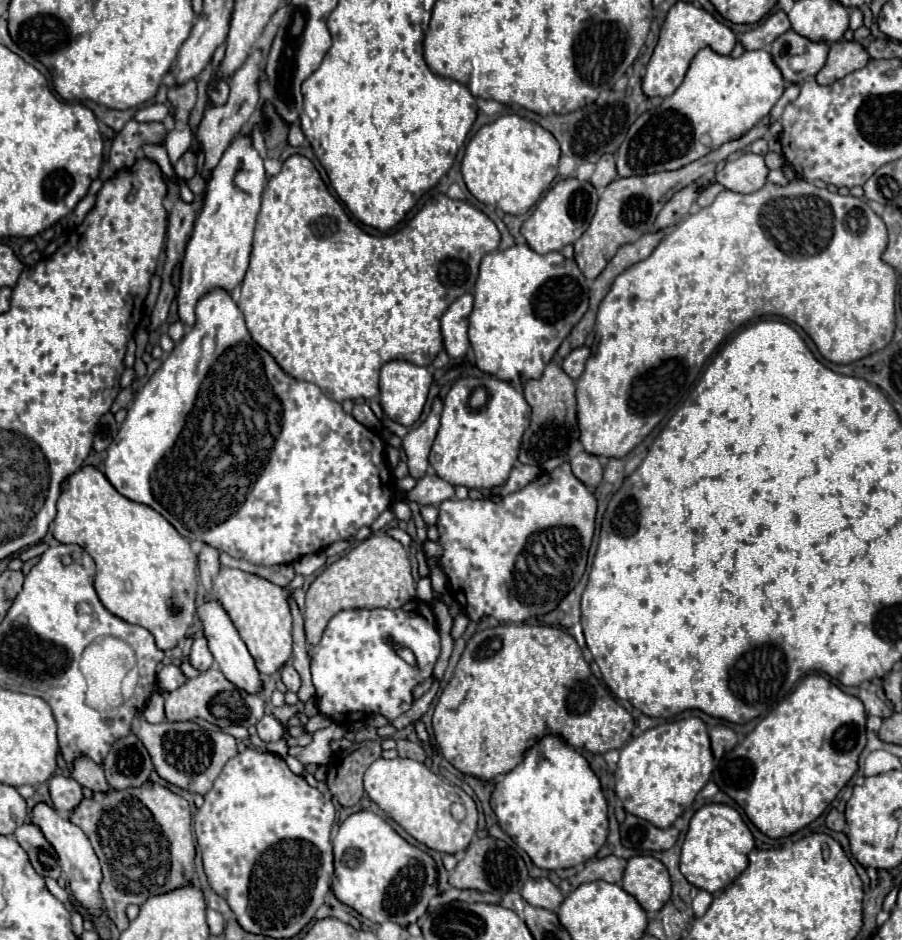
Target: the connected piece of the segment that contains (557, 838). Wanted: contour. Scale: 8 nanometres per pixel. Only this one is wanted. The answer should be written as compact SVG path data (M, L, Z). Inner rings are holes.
M558 734L540 738L514 770L500 776L490 804L500 828L542 870L584 864L596 856L608 836L608 804L600 780L588 760Z

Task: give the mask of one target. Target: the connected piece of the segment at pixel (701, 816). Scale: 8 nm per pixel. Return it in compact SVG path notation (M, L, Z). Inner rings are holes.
M704 804L690 820L686 840L682 844L680 870L696 888L718 892L730 886L748 866L748 852L754 848L754 836L740 812L728 804Z

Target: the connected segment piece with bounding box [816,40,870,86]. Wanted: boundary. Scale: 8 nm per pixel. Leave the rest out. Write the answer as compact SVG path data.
M834 42L830 46L830 52L828 52L828 60L826 64L822 66L822 70L816 74L816 82L826 86L826 84L832 84L834 80L840 80L842 76L858 70L858 68L864 68L868 64L870 56L868 56L868 50L858 44L858 42Z

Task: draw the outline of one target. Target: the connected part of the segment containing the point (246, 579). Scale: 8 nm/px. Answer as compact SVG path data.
M220 568L214 584L212 596L222 602L228 616L232 618L240 638L244 640L248 652L252 654L256 668L260 674L276 674L292 656L292 614L288 606L288 598L296 588L304 584L302 576L296 576L286 588L268 582L262 576L248 574L236 568Z

